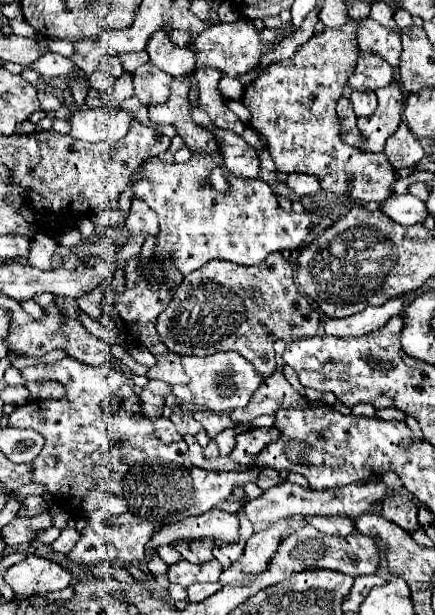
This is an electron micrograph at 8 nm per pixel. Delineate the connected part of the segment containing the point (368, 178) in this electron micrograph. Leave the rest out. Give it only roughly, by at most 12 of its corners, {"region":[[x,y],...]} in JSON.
{"region":[[355,20],[245,88],[279,172],[341,200],[383,202],[385,154],[345,144],[335,104]]}

